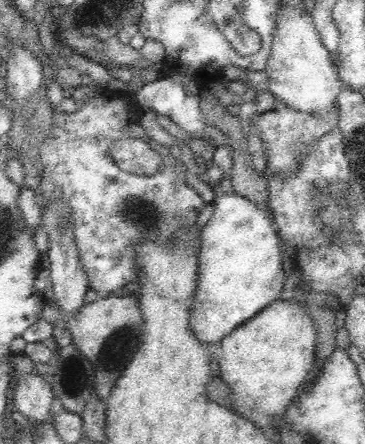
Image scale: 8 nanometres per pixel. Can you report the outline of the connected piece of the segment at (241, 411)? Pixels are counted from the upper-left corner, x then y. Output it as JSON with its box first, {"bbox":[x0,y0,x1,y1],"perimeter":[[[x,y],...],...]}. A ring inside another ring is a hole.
{"bbox":[216,298,316,428],"perimeter":[[[280,298],[228,333],[219,341],[216,350],[219,355],[219,376],[231,391],[232,410],[260,428],[278,428],[300,387],[310,379],[310,369],[316,360],[316,336],[315,326],[307,309],[297,301],[282,301]]]}

